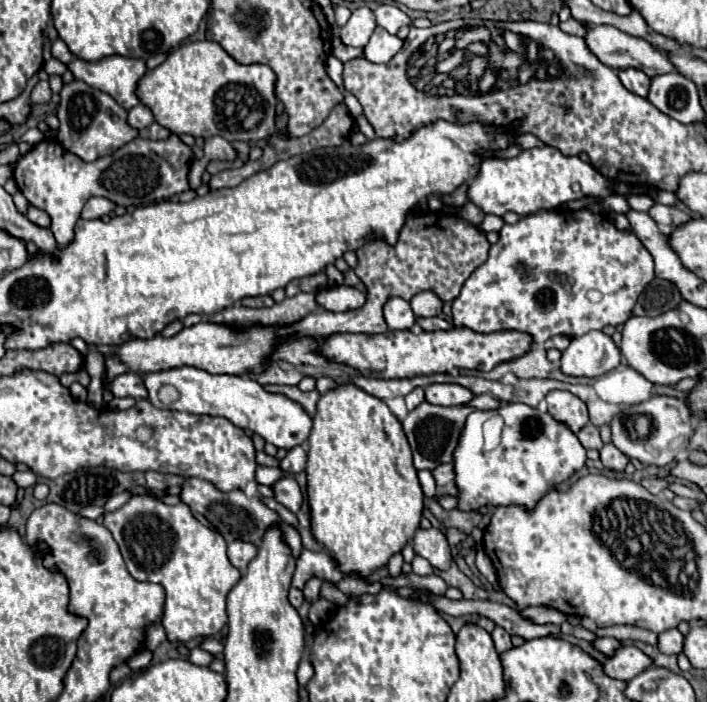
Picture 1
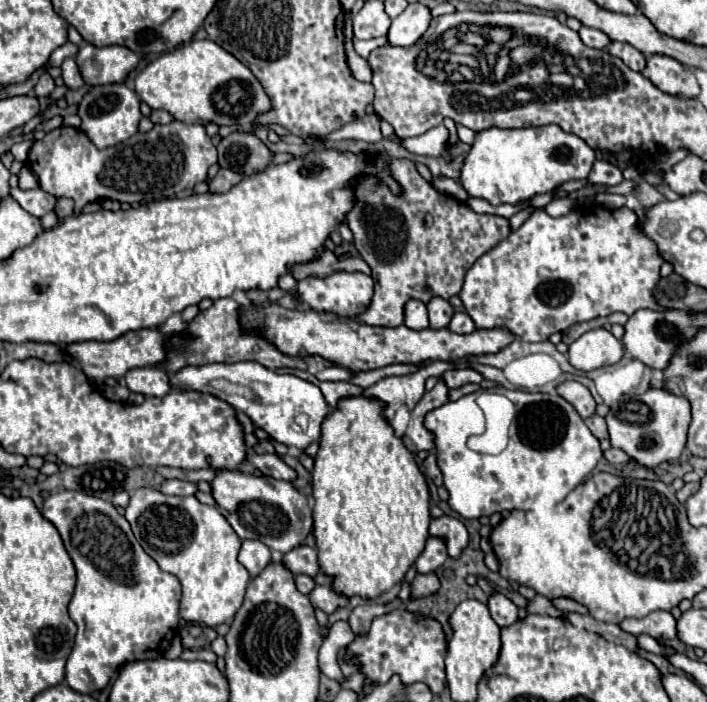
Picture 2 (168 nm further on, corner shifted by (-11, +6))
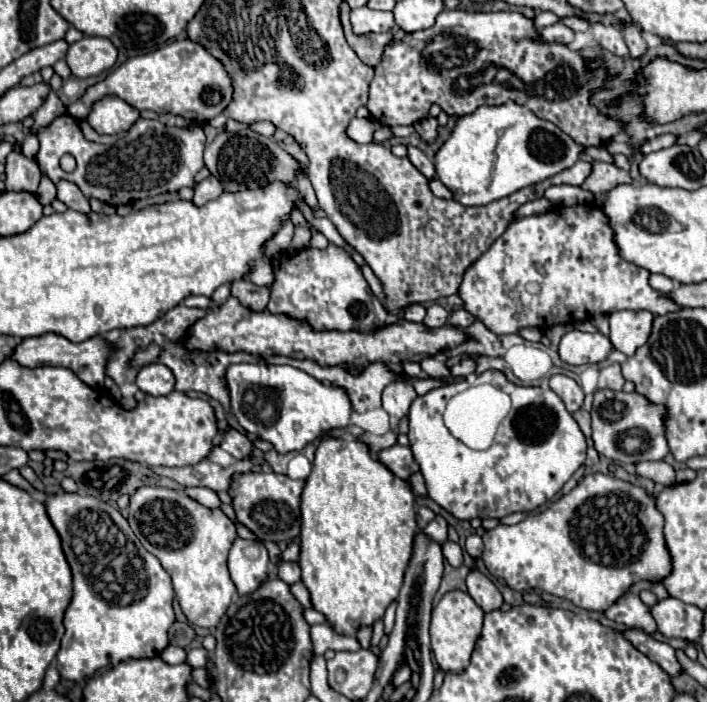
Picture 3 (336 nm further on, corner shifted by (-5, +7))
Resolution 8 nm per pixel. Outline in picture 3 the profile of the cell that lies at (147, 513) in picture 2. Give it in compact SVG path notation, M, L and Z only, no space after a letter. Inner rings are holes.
M142 486L130 496L128 524L142 546L154 554L170 574L184 616L194 626L214 628L236 594L226 566L228 550L238 538L234 522L220 508L210 510L182 492Z

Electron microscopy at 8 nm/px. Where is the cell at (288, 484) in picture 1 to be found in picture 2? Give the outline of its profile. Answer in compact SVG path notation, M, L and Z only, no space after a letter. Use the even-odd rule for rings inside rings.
M248 451L248 453L246 453L246 461L248 461L250 465L254 465L256 469L260 469L262 475L266 475L266 477L284 479L284 481L292 481L292 479L296 477L296 473L294 473L278 455Z

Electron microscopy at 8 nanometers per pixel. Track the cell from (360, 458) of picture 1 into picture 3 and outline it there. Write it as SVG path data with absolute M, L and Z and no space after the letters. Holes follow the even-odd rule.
M340 438L320 442L302 492L302 552L298 564L314 608L326 616L334 632L352 636L362 624L374 624L374 620L384 616L384 610L402 588L404 572L414 552L414 534L418 532L416 518L410 482L394 476L370 452L368 444Z

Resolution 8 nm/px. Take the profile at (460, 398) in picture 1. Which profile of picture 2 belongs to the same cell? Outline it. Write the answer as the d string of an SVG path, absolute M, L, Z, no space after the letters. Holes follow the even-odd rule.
M466 367L466 369L450 369L442 375L442 379L446 381L446 385L450 389L454 389L454 387L462 387L466 383L480 383L484 377L478 371Z

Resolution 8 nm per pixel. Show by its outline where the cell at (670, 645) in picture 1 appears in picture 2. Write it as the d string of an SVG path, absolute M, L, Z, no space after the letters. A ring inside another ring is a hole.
M656 611L656 613L650 613L648 617L628 619L628 621L622 621L620 627L632 635L646 633L662 641L676 637L676 619L668 611Z

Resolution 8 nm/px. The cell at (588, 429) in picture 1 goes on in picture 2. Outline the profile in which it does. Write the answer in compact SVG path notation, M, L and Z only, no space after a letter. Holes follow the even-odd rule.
M592 415L592 417L584 419L584 423L588 425L588 429L592 431L594 437L598 437L598 439L608 439L608 429L606 429L604 417L600 417L600 415Z

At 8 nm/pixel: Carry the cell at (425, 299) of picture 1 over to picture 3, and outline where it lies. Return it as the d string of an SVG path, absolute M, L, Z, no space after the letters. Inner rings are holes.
M432 304L428 310L426 310L426 318L424 318L424 324L428 328L440 328L444 326L448 320L448 312L446 308L442 308L440 304Z

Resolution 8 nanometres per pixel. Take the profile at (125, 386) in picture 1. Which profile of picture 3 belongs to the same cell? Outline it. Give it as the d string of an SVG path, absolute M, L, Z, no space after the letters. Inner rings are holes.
M148 364L136 376L136 386L150 396L164 396L174 390L174 378L170 376L170 368L164 364Z

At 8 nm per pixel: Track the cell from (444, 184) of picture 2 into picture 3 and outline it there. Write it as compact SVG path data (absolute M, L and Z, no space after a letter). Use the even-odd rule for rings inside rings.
M408 146L408 160L428 178L428 180L434 180L436 178L436 168L434 168L434 162L418 148L414 146Z

